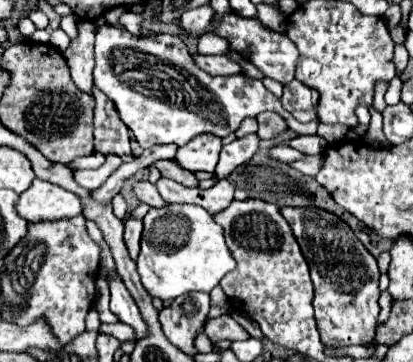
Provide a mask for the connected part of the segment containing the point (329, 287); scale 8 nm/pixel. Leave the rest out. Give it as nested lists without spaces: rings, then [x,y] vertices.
[[[282,208],[300,250],[310,266],[314,282],[314,312],[324,346],[368,344],[376,332],[378,320],[378,264],[376,258],[362,246],[354,232],[338,216],[320,208]]]

